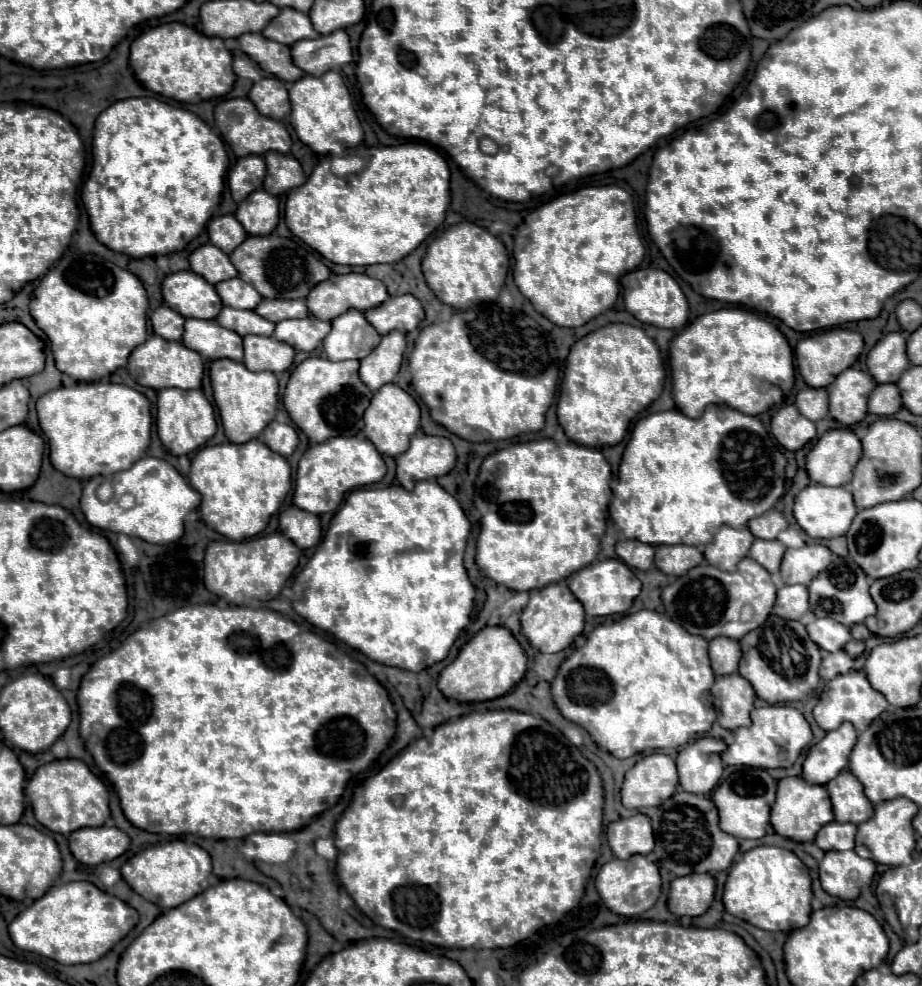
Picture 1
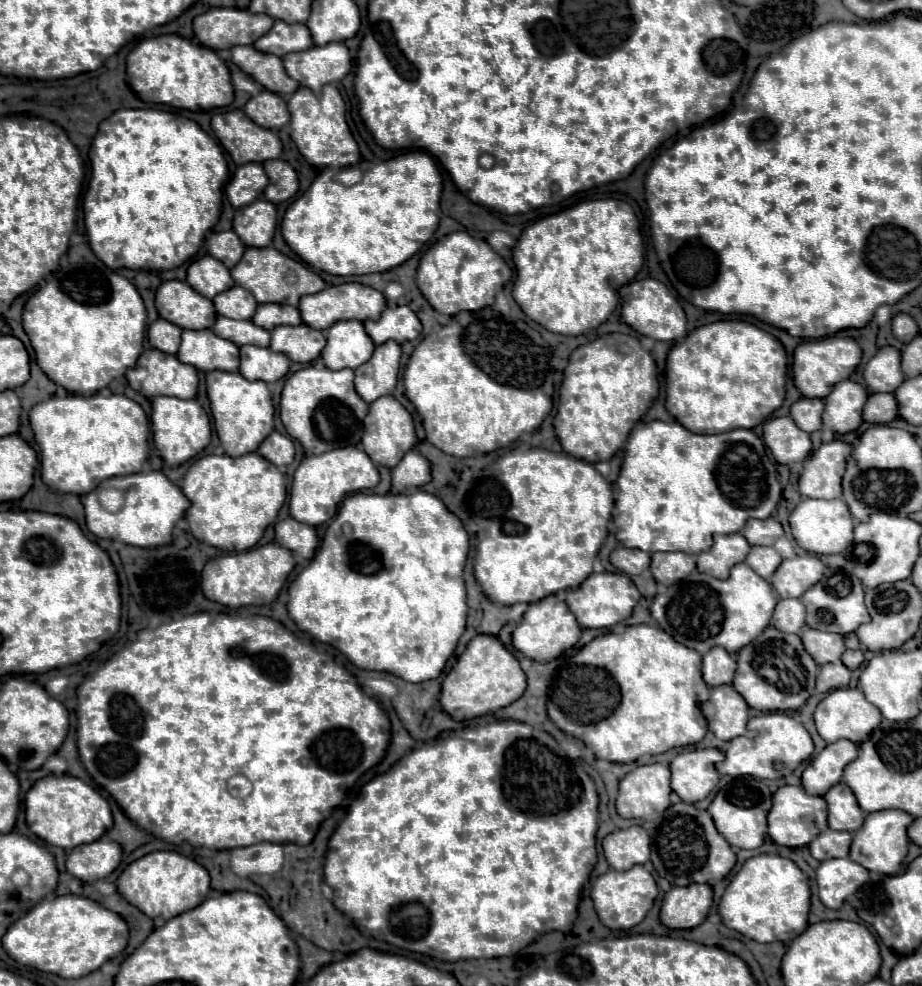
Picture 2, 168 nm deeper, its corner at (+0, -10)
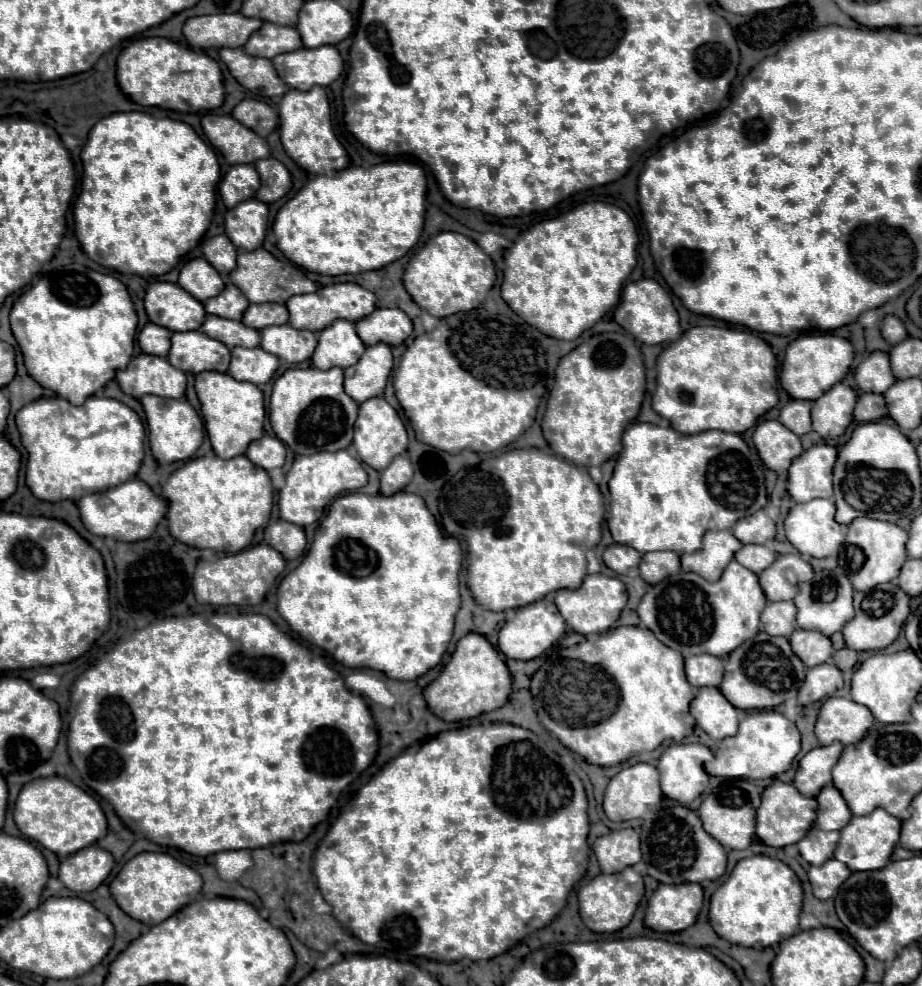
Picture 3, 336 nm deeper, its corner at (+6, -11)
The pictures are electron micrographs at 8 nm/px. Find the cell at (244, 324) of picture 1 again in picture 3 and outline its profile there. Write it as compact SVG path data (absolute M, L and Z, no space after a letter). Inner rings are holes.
M206 316L206 322L200 328L204 334L208 334L214 340L224 342L228 348L244 346L244 348L256 348L260 346L260 332L254 328L244 326L240 320L228 320L220 316Z

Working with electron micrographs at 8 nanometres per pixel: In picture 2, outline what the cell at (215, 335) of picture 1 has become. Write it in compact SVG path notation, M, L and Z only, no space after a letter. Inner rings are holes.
M210 329L182 331L182 343L176 357L200 371L238 371L240 365L238 347L232 341L220 339Z

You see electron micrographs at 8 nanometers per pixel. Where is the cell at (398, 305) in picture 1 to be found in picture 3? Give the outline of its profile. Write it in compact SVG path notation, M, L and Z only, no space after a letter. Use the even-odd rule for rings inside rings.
M376 308L376 312L356 322L356 332L366 346L376 342L398 346L412 336L412 320L398 308Z

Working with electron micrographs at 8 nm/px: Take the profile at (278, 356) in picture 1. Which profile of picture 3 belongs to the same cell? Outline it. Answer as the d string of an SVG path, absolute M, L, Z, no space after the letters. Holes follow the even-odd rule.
M232 348L232 362L228 374L236 380L252 384L268 382L278 368L278 358L262 348Z

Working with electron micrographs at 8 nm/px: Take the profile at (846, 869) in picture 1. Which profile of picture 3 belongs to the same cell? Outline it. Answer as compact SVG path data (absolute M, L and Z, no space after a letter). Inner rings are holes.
M826 860L822 866L812 866L808 870L808 878L812 884L812 892L818 900L834 898L840 884L850 876L850 870L846 864L840 864L838 860Z

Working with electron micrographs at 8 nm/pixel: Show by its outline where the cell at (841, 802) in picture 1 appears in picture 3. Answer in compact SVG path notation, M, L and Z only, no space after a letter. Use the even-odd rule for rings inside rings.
M832 784L824 786L822 792L818 794L818 818L816 826L824 830L842 830L844 824L852 818L852 812L842 798L840 790L836 790Z

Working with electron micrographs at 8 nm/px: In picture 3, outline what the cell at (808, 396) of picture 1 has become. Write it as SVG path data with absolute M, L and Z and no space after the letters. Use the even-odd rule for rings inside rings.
M790 400L782 410L780 410L780 422L796 432L798 436L806 434L812 430L812 418L810 418L810 408L812 404L808 400Z

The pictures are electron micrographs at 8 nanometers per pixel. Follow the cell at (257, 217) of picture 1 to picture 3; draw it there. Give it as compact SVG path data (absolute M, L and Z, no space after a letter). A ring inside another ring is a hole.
M256 198L240 202L226 212L226 234L238 248L256 250L262 246L268 224L268 206Z

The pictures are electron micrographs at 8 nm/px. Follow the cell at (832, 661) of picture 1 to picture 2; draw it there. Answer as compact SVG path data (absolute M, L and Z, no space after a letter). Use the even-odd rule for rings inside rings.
M842 661L838 663L828 663L820 667L820 675L816 679L816 691L826 693L832 689L840 689L840 687L848 687L850 681L850 669L844 667Z

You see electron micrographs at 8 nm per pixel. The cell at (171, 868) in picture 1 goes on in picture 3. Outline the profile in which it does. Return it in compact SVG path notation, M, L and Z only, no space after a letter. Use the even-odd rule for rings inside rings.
M142 852L128 860L116 878L110 882L110 892L116 904L132 918L146 924L160 924L170 918L174 912L190 904L196 894L202 890L202 878L190 866L178 862L170 854Z

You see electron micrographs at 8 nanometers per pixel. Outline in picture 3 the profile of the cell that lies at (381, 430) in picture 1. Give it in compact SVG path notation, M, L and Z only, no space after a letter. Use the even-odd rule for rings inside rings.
M384 396L366 400L364 404L360 404L360 412L358 412L356 424L354 424L354 437L351 445L356 446L357 458L378 472L388 468L388 464L396 456L406 452L408 434L406 434L404 422L400 420L398 412L386 402Z

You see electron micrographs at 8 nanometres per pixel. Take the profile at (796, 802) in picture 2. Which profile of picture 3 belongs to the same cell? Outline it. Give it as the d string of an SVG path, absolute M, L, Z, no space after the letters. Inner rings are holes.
M774 780L762 794L762 804L758 808L758 818L756 818L756 836L766 846L784 848L788 844L800 842L814 826L814 820L816 820L816 800L802 796L792 784Z

